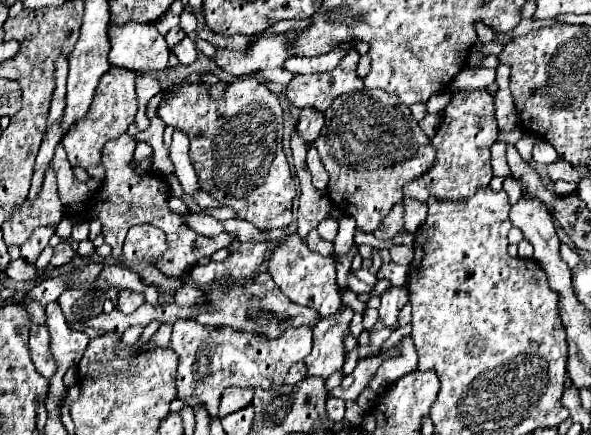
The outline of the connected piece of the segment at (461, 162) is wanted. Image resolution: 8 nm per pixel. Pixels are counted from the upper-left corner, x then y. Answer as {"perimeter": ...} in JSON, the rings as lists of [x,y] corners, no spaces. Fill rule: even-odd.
{"perimeter":[[[486,90],[460,96],[460,102],[450,102],[446,106],[446,116],[438,128],[432,144],[438,152],[436,164],[418,180],[404,186],[404,198],[414,198],[426,202],[430,196],[438,200],[464,200],[476,194],[480,186],[488,186],[492,180],[490,168],[490,146],[496,142],[498,126],[494,118],[494,102]],[[470,96],[474,96],[470,100]]]}

